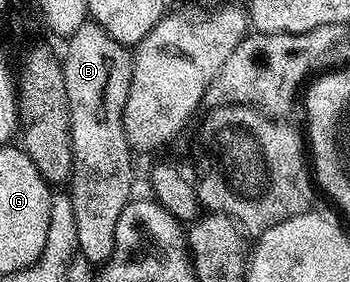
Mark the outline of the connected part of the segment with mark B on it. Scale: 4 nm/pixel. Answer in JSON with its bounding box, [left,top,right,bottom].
[62,20,133,264]

